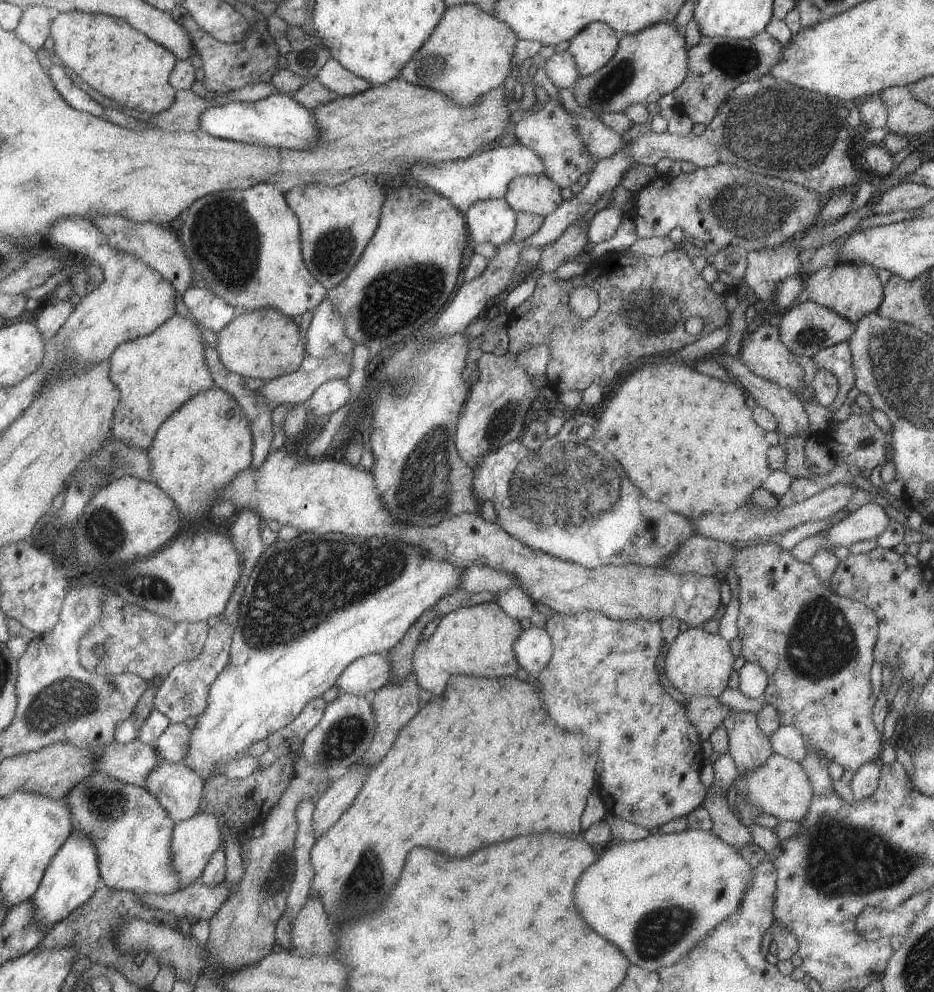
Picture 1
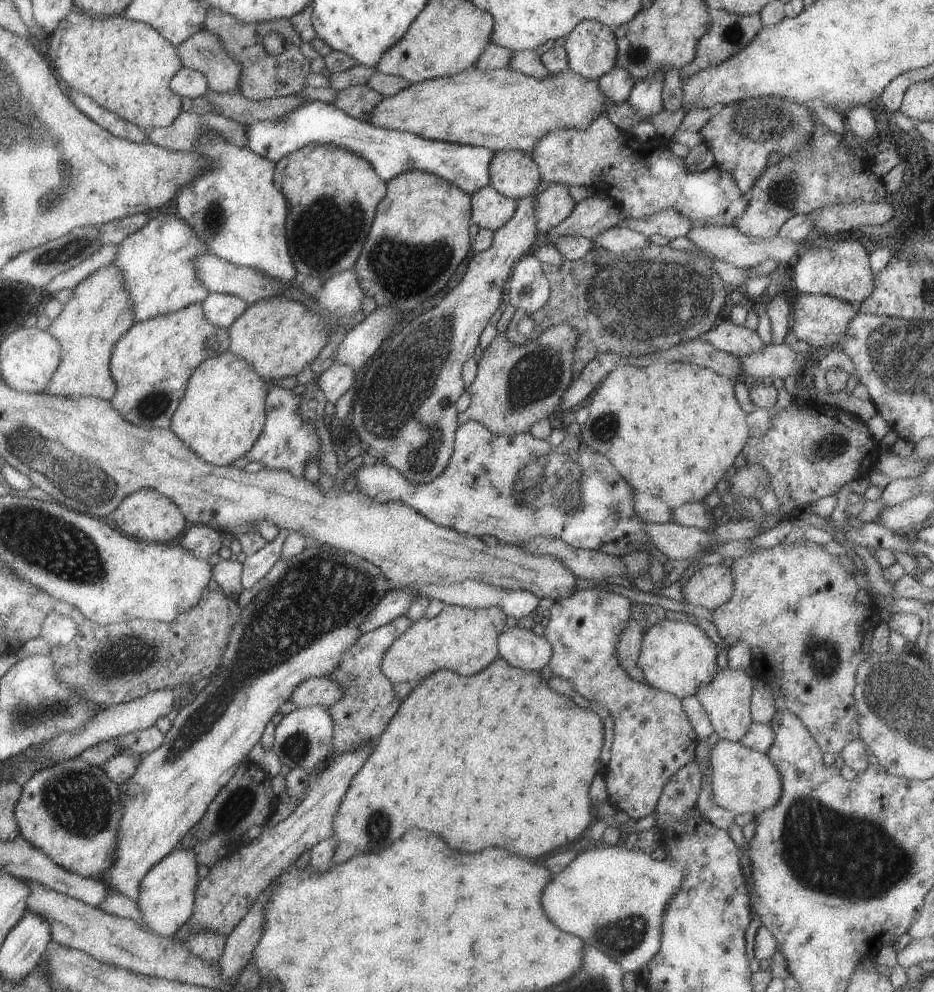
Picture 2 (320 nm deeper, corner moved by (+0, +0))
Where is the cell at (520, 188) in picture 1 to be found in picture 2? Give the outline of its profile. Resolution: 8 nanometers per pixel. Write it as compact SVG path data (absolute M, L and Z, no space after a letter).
M517 149L494 151L489 174L490 185L507 198L516 201L536 195L540 174L530 153Z

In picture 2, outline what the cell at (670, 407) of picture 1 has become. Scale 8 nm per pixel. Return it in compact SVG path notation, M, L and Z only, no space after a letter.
M655 361L643 368L616 366L609 372L593 396L587 398L588 416L580 425L579 436L587 446L609 459L632 490L661 498L672 509L686 502L702 501L715 490L715 484L745 446L749 430L746 414L733 395L734 380L715 374L713 370L679 362L661 364L657 370L661 370L663 376L651 380L653 376L647 376L647 372L653 364Z

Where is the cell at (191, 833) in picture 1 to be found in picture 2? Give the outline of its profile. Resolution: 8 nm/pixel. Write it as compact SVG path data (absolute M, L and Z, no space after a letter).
M180 846L156 862L141 879L136 900L142 918L141 926L160 937L171 937L187 922L193 908L194 890L197 882L197 864L192 849Z

